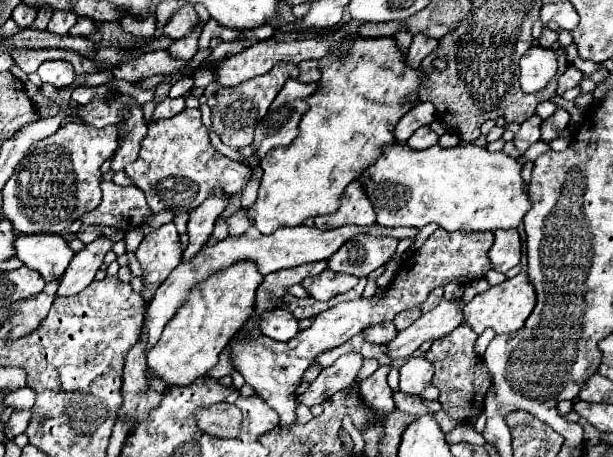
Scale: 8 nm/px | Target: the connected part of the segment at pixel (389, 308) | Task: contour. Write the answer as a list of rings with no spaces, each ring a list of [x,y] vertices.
[[[437,229],[409,257],[409,261],[397,269],[397,275],[391,281],[391,285],[387,287],[383,297],[355,299],[355,301],[335,305],[329,311],[319,313],[315,317],[315,323],[309,329],[299,331],[295,335],[295,339],[291,339],[291,341],[279,343],[279,341],[267,339],[265,335],[255,337],[255,339],[251,339],[249,335],[241,335],[235,343],[231,343],[231,365],[245,377],[245,383],[249,383],[255,389],[255,393],[263,401],[267,401],[269,407],[273,407],[279,413],[283,427],[293,425],[295,407],[297,407],[295,389],[301,381],[303,371],[313,363],[315,355],[345,343],[353,335],[361,333],[363,329],[369,329],[383,321],[393,321],[399,311],[419,307],[435,287],[443,287],[447,283],[467,285],[475,279],[485,277],[485,273],[491,269],[491,261],[487,257],[491,245],[493,245],[491,231],[447,233],[443,229]]]

